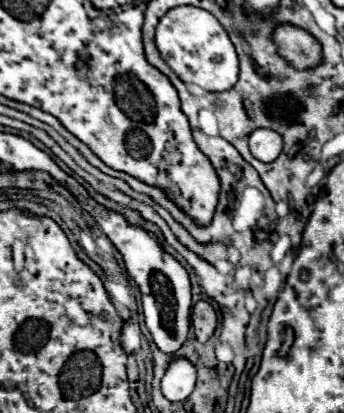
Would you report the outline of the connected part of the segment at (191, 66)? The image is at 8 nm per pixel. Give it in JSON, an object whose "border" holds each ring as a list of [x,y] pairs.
{"border":[[[176,6],[168,10],[156,28],[156,46],[166,64],[186,84],[198,84],[208,92],[230,90],[238,80],[238,54],[228,32],[208,12],[196,6]]]}

